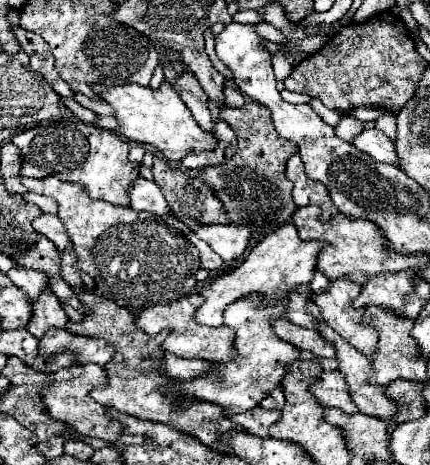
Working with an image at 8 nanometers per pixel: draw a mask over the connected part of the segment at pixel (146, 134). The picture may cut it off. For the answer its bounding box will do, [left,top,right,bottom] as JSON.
[90,82,214,160]

